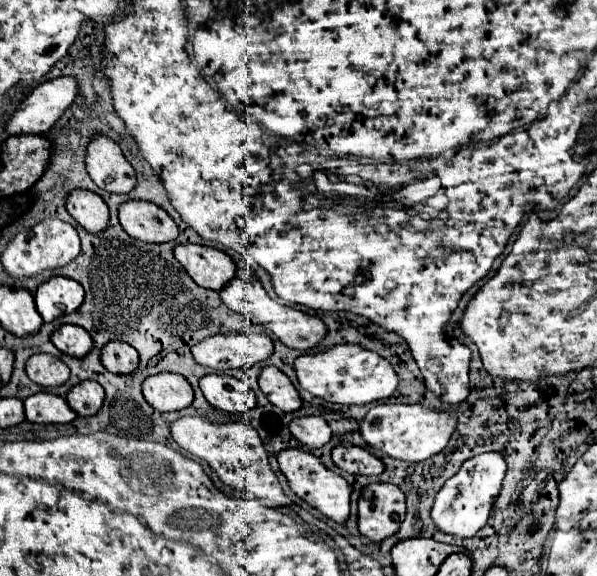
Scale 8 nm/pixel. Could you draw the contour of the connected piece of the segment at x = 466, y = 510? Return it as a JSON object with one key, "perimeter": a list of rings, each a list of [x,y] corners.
{"perimeter":[[[484,452],[468,458],[460,466],[460,470],[452,478],[448,478],[442,490],[438,492],[432,508],[434,524],[442,532],[452,536],[462,536],[462,538],[474,536],[490,516],[490,510],[500,492],[504,474],[506,474],[506,460],[502,452]]]}

